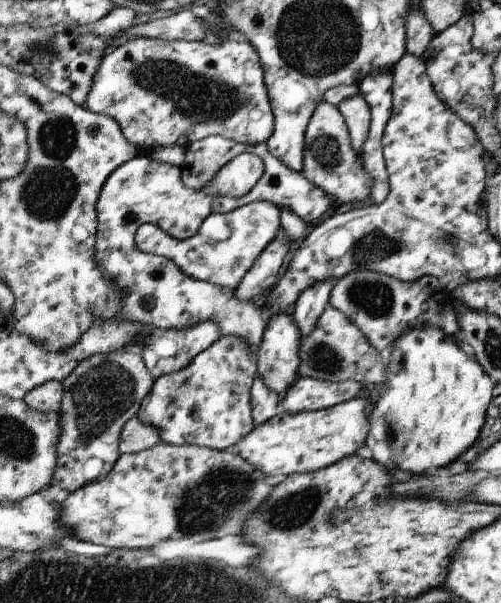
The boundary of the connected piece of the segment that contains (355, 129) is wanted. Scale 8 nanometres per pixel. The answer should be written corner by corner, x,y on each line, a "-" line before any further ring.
360,93
347,97
337,107
343,114
350,129
351,144
356,152
362,150
370,137
371,106

